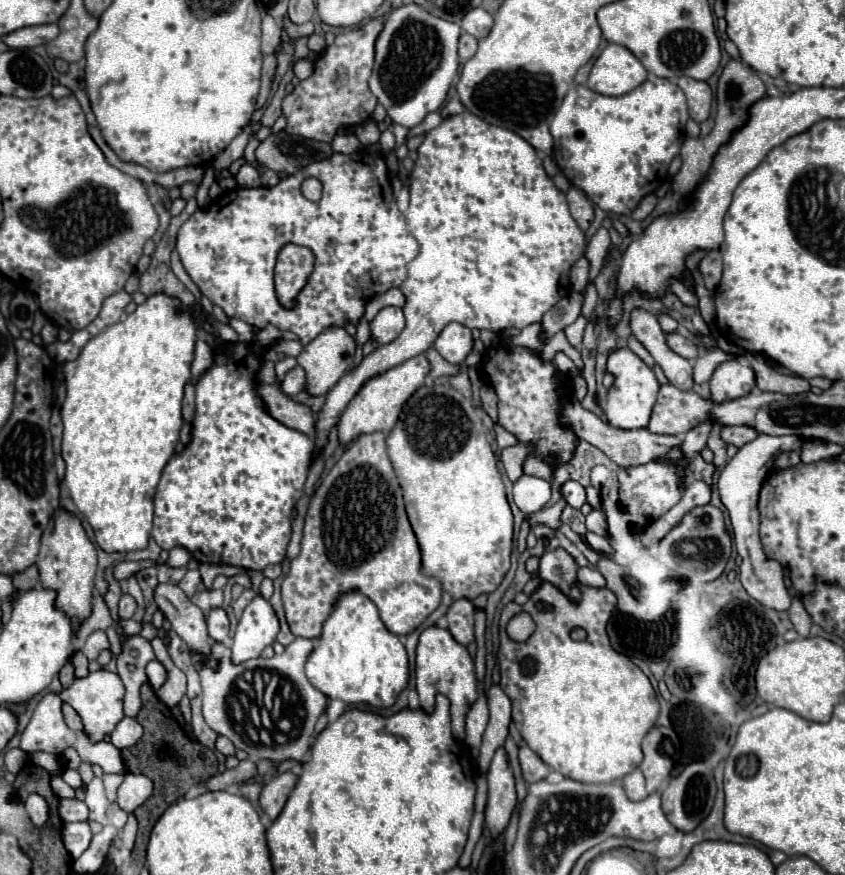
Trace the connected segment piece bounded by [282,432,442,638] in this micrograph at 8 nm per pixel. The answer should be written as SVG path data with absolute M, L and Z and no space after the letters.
M382 432L358 436L352 446L346 448L334 468L324 476L318 492L310 502L300 542L300 554L290 562L290 570L282 582L282 602L294 636L320 636L322 624L330 616L334 600L352 588L358 588L378 606L380 618L392 634L410 634L440 604L442 584L422 572L422 552L410 528L402 490L386 454L384 440L386 436Z

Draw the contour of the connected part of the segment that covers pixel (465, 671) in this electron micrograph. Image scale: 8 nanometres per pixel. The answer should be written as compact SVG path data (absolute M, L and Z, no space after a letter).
M430 626L420 634L416 646L416 690L420 696L420 704L426 712L434 708L434 696L440 692L448 696L452 704L452 732L458 740L464 740L464 716L468 708L476 702L476 676L474 676L474 662L468 654L466 646L458 644L454 636L440 626Z

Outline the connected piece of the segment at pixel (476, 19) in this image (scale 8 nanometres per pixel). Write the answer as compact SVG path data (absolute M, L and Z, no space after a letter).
M474 8L462 18L462 30L478 40L488 36L488 32L492 30L492 24L494 24L494 18L484 8Z

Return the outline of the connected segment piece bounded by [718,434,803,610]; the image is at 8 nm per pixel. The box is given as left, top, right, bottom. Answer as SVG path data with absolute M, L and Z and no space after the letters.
M758 434L756 440L744 444L742 448L738 448L736 456L730 458L726 462L726 466L720 470L718 476L718 492L720 492L720 500L728 510L730 522L732 522L732 530L734 530L734 542L736 542L736 550L738 556L742 558L740 564L740 582L744 586L744 590L758 600L762 606L772 608L772 610L786 610L792 602L786 584L784 584L784 572L782 566L774 560L768 560L762 544L760 544L760 536L758 536L758 492L768 476L768 470L772 468L774 460L778 454L786 452L786 450L800 450L803 445L802 438L798 436L764 436Z

